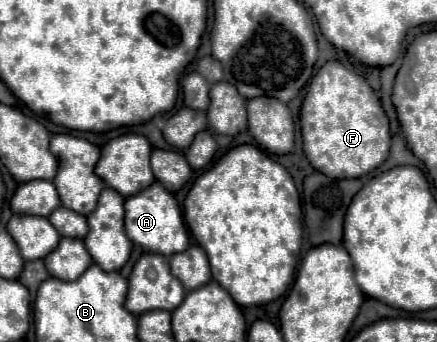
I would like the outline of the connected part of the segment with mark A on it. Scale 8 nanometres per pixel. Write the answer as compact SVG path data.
M154 181L150 187L146 187L142 193L136 193L134 197L126 197L126 235L130 241L144 251L158 253L164 257L170 257L174 253L180 253L188 247L188 229L182 219L182 211L174 199L172 193L168 193L164 187L160 187L158 181Z

